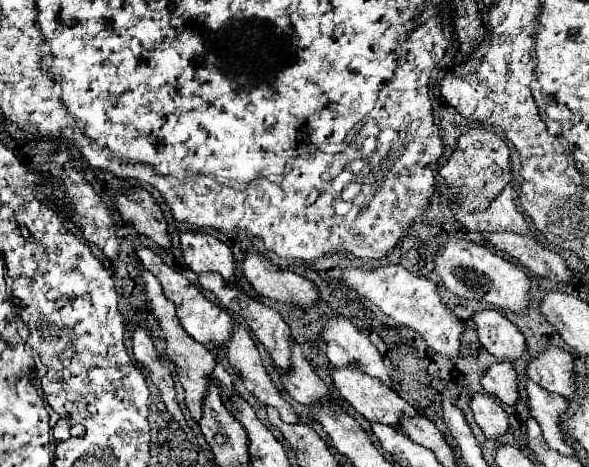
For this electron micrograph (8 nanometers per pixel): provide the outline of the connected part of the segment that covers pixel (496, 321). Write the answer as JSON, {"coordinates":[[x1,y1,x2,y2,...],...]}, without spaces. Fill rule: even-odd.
{"coordinates":[[496,309,476,311,470,317,470,321,474,323,478,341,492,355,512,361,512,359,518,359,524,353,522,333,500,311,496,311]]}

